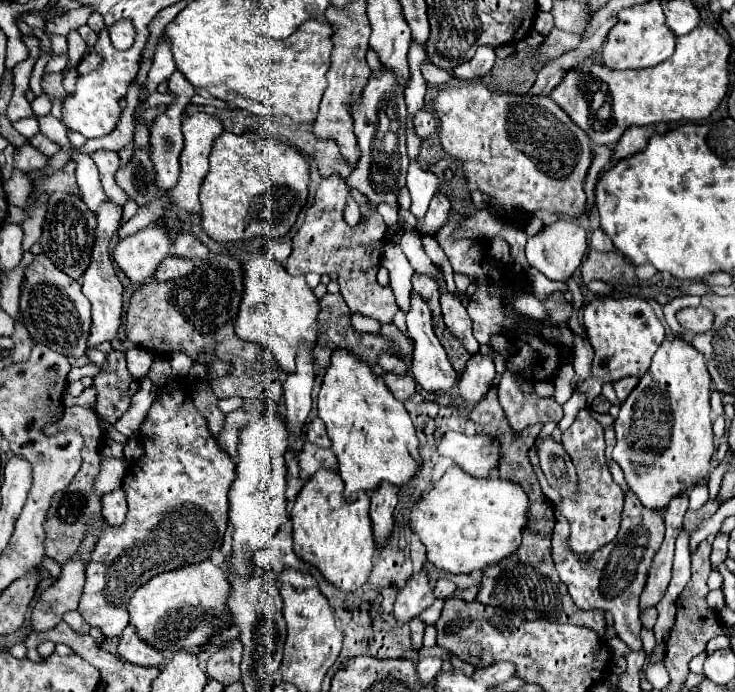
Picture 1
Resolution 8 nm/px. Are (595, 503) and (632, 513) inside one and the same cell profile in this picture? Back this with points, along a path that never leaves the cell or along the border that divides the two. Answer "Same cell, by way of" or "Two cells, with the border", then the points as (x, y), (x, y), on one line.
Two cells, with the border (591, 554), (594, 554), (598, 549), (604, 548), (604, 545), (607, 545), (616, 538), (620, 530), (625, 494)

